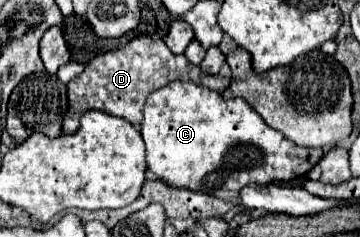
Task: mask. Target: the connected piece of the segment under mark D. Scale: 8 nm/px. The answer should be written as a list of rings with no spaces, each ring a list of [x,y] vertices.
[[[137,36],[129,44],[91,60],[85,70],[67,84],[69,110],[63,118],[63,134],[73,134],[79,128],[81,114],[87,110],[101,110],[125,118],[133,126],[139,126],[143,120],[145,96],[151,90],[169,84],[171,80],[197,82],[201,80],[201,70],[199,66],[193,66],[183,54],[173,54],[161,38]]]

